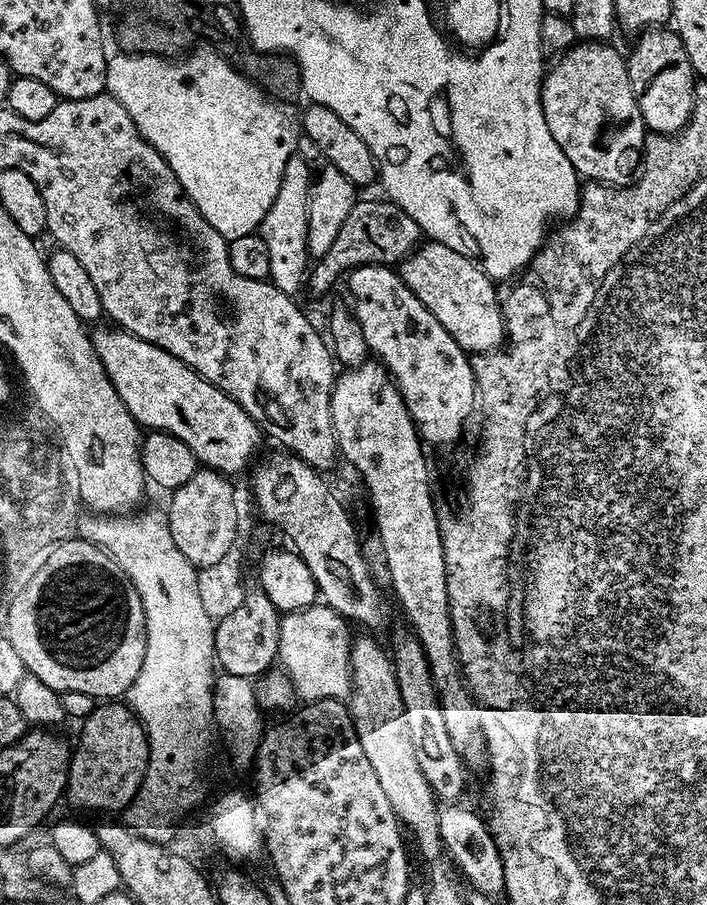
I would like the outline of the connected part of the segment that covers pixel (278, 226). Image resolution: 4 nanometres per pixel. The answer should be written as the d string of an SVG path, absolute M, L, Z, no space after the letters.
M294 154L287 159L282 174L282 185L273 206L267 211L266 218L260 223L258 234L266 242L270 257L269 281L276 289L294 296L300 286L303 287L305 272L310 264L308 243L306 237L309 233L309 186L312 171L304 162L304 158Z

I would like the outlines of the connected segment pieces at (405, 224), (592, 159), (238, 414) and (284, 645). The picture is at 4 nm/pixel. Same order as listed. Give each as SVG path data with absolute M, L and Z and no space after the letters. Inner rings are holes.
M386 198L380 200L359 199L349 217L342 222L341 232L337 240L330 246L326 254L317 259L311 267L306 284L316 294L324 294L353 268L362 265L383 264L394 266L407 259L408 255L418 248L423 239L423 232L414 218L406 214L401 207Z
M578 42L569 52L555 61L556 64L544 74L544 85L540 91L542 98L542 114L546 114L546 126L550 126L550 134L558 146L562 146L562 154L570 158L577 173L585 181L598 184L623 186L633 179L634 172L624 168L623 160L631 152L639 153L644 146L646 129L644 119L638 110L638 102L634 90L630 86L628 61L613 45L608 42Z
M119 326L107 327L91 333L92 345L100 355L102 366L114 390L118 390L118 398L122 398L126 410L130 410L141 429L165 432L186 442L186 446L190 446L190 450L203 467L223 472L229 478L235 477L235 472L242 471L244 467L247 469L253 463L252 455L260 448L262 429L252 421L250 414L246 414L246 410L242 410L242 406L238 406L238 402L231 400L226 393L218 390L218 386L214 386L193 368L186 366L186 362L174 358L174 354L166 354L166 350L124 331Z
M323 602L311 604L306 610L281 615L278 664L291 678L301 701L345 699L345 690L351 689L352 686L352 640L350 635L348 636L348 628L350 629L349 621ZM340 688L344 688L344 692Z

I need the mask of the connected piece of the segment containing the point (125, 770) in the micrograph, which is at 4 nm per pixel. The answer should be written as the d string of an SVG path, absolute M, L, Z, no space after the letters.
M100 702L79 728L80 745L74 748L68 761L67 799L72 799L78 807L88 812L123 813L128 803L135 798L148 769L148 736L140 725L140 719L132 713L127 703Z

